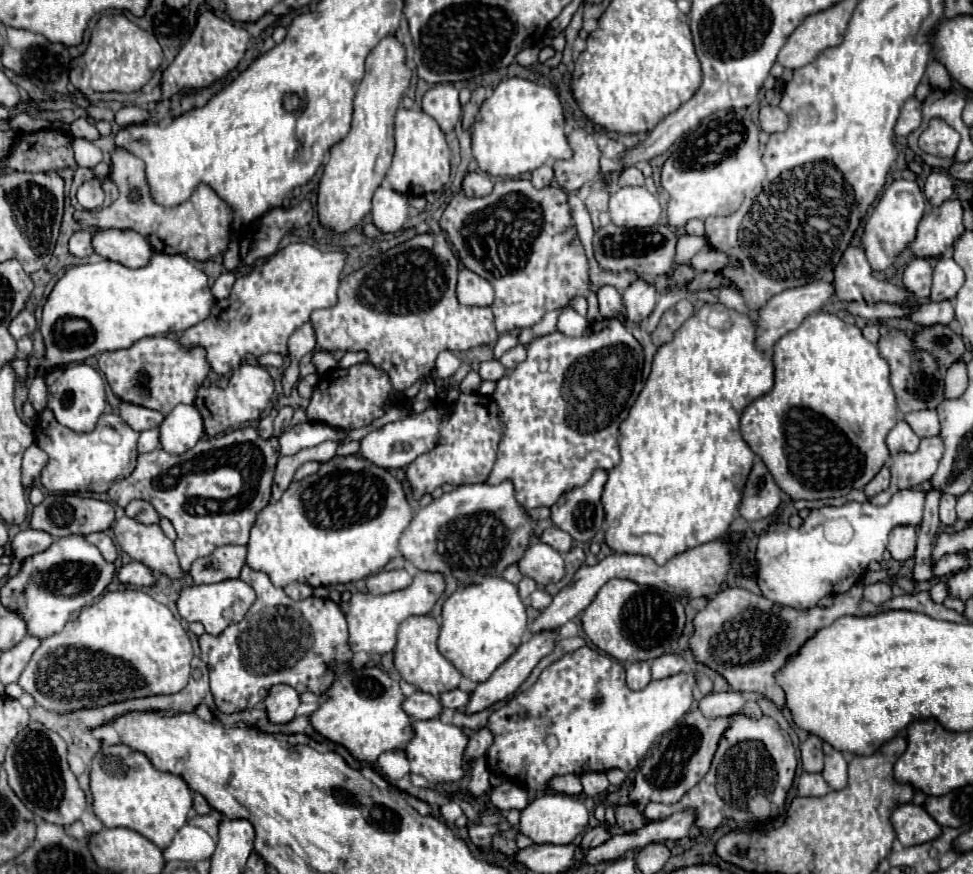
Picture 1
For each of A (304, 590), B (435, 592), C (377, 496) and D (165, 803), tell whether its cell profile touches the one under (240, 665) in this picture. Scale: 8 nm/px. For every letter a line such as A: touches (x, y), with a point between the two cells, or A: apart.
A: touches (295, 599)
B: touches (348, 633)
C: touches (267, 575)
D: apart

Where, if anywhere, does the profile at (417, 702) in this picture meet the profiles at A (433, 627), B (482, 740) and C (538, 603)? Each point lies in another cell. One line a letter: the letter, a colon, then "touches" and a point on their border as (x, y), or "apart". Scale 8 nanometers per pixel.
A: touches (429, 693)
B: apart
C: apart

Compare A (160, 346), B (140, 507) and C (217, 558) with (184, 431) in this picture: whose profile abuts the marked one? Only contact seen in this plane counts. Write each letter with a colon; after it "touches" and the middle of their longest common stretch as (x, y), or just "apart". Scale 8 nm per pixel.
A: touches (178, 405)
B: apart
C: apart

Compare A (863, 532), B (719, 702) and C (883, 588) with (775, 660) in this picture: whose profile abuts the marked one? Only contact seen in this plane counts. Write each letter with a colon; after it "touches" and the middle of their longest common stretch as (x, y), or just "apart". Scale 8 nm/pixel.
A: touches (787, 605)
B: touches (738, 691)
C: touches (862, 593)

